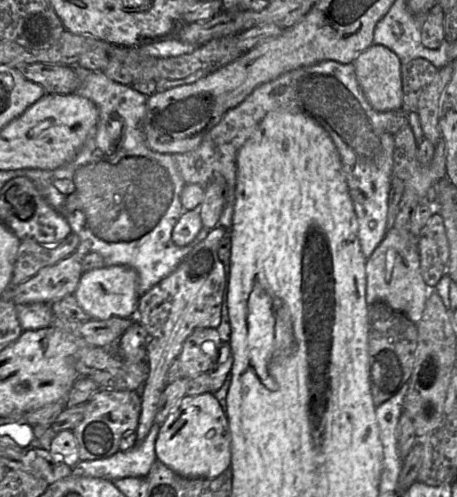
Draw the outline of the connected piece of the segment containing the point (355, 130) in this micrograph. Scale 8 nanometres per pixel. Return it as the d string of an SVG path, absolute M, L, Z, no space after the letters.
M326 60L310 66L297 68L277 77L274 80L256 87L239 105L226 111L220 121L205 135L201 143L192 151L172 154L180 174L186 183L206 187L215 177L221 176L225 181L225 205L220 217L219 226L223 227L230 237L234 206L236 202L237 154L244 143L252 136L261 120L271 111L287 110L305 114L319 122L329 133L339 153L348 190L358 221L358 237L361 251L368 259L379 246L387 233L388 197L393 177L394 136L386 131L386 125L398 113L408 115L401 109L380 112L367 101L357 81L353 63L341 64Z

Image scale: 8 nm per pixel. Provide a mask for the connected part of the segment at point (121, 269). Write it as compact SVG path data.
M112 265L83 273L73 295L91 319L107 320L112 317L134 319L140 298L137 286L136 270L127 265Z

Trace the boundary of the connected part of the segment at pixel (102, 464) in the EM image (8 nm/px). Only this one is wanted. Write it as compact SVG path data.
M154 423L141 443L128 451L118 451L114 455L93 461L79 461L73 469L73 475L116 480L125 477L144 478L149 474L157 459L155 443L160 425Z

